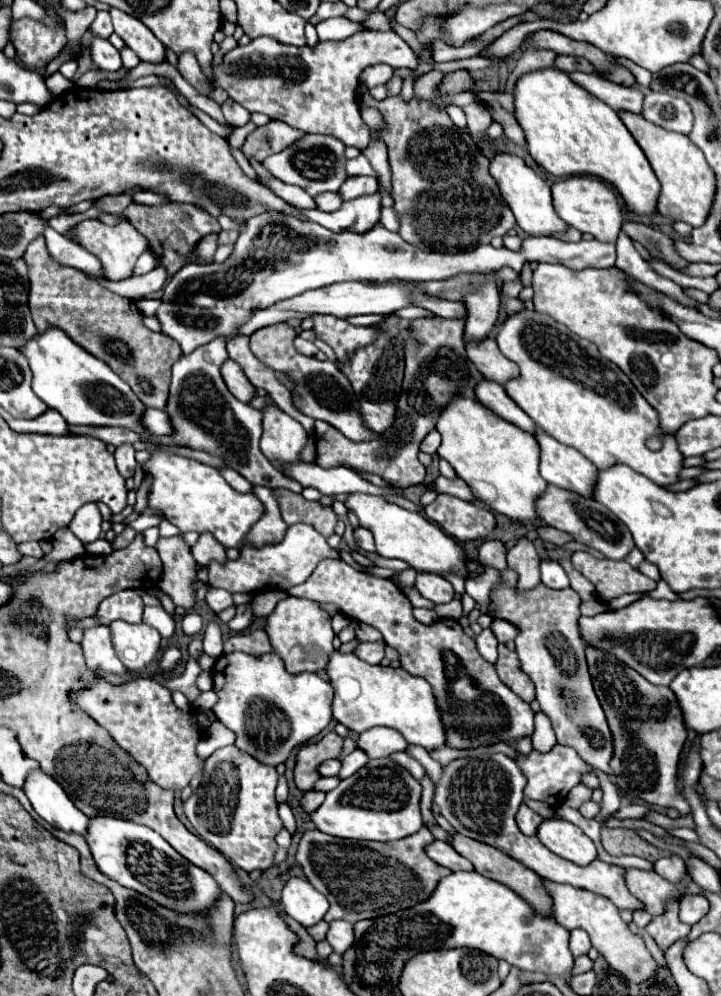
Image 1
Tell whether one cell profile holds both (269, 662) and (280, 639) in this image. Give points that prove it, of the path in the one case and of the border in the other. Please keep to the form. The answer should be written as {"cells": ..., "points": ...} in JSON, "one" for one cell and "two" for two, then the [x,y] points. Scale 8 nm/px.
{"cells":"two","points":[[273,652],[280,657],[289,674],[317,673]]}

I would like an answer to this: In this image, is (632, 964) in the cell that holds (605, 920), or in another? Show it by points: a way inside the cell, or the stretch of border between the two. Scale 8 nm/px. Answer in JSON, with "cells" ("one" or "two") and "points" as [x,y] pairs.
{"cells":"one","points":[[615,942]]}

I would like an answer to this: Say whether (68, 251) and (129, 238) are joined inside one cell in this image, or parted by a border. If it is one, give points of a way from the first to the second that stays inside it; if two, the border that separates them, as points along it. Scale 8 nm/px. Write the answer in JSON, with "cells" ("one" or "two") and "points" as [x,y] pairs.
{"cells":"two","points":[[75,241],[92,253],[92,255],[98,257],[104,266],[107,278]]}

